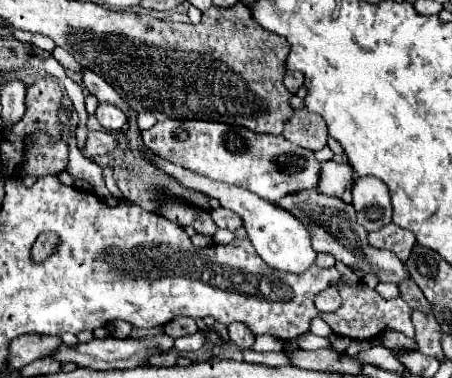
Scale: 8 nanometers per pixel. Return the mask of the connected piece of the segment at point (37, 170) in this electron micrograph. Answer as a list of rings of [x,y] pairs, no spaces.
[[[32,135],[24,161],[24,175],[60,175],[68,167],[68,143],[52,141],[48,135]]]

